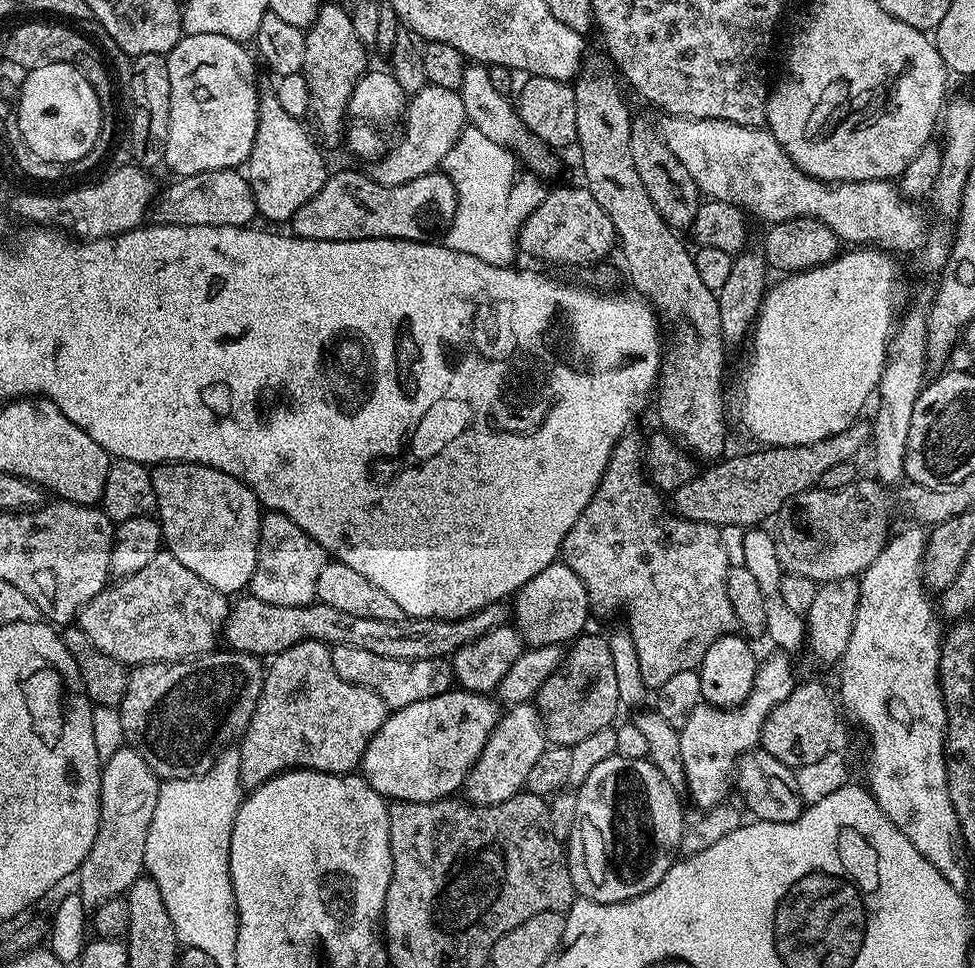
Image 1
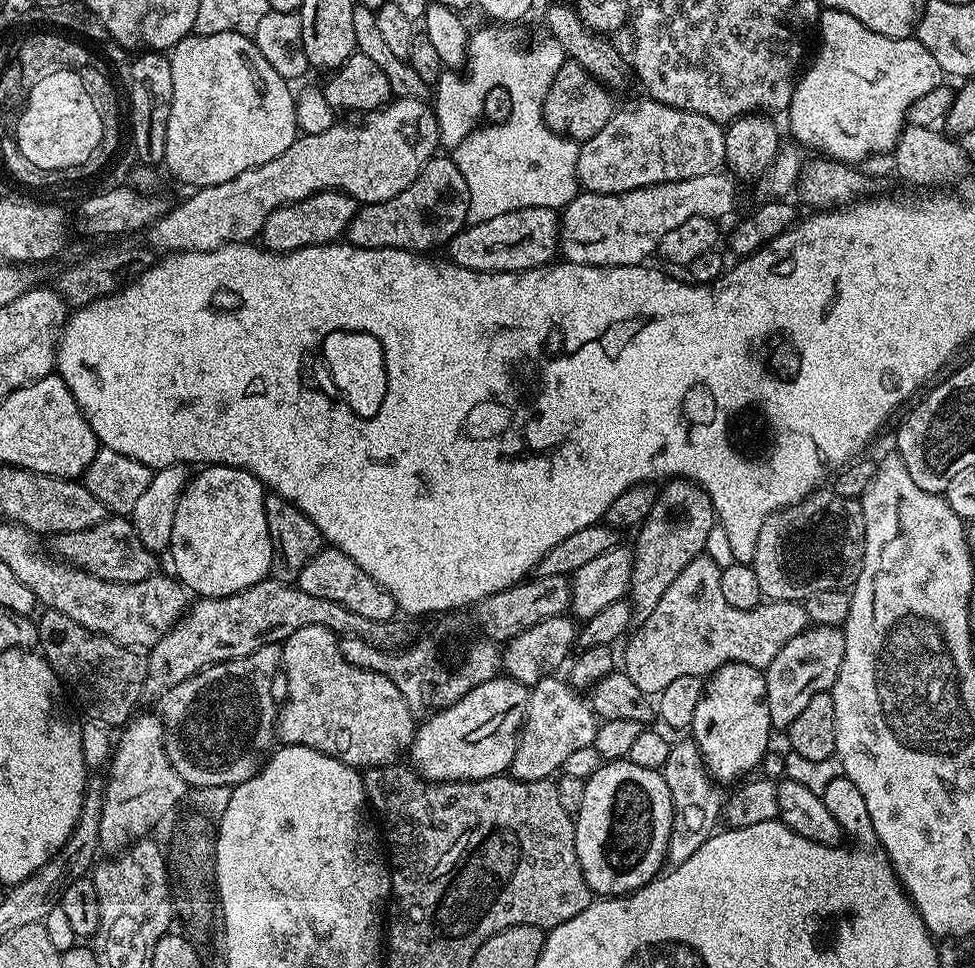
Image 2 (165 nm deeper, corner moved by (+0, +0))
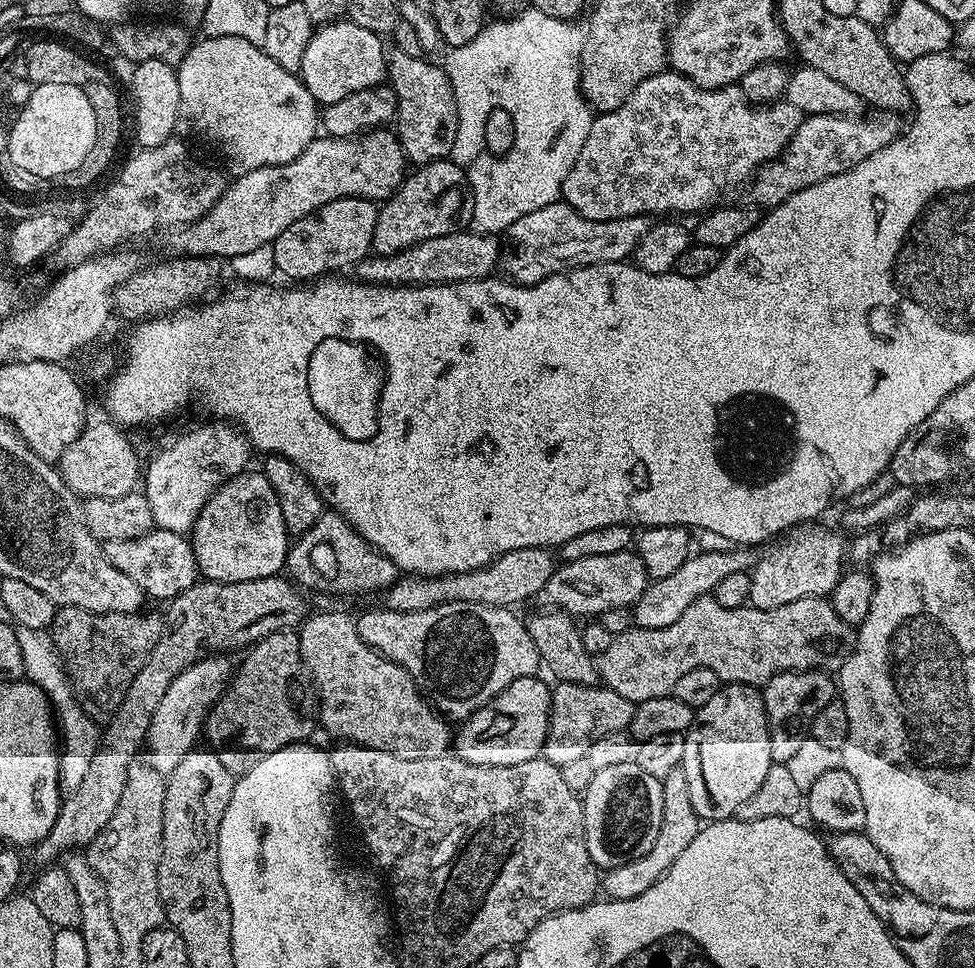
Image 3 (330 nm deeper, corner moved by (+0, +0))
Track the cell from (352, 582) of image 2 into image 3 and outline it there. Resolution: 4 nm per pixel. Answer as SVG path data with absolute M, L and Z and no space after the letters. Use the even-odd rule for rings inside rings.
M326 510L288 549L286 572L301 589L329 592L332 596L372 596L387 592L402 573L390 558L376 551L356 533L352 523L337 512Z

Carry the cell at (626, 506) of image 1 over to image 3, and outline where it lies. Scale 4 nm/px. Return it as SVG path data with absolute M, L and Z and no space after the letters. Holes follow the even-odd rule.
M709 594L698 598L698 602L688 607L686 614L682 614L682 618L678 618L678 622L673 622L671 626L633 627L632 632L628 631L613 635L610 646L606 646L606 650L600 653L595 666L603 687L614 690L622 694L622 698L633 702L669 695L678 678L682 678L686 670L694 670L698 666L714 670L721 682L753 686L767 684L770 678L780 672L805 672L808 668L819 668L832 674L846 663L848 655L856 646L853 625L842 622L842 618L834 614L831 599L822 596L798 598L798 602L790 602L786 606L762 610L751 606L718 606L716 599Z

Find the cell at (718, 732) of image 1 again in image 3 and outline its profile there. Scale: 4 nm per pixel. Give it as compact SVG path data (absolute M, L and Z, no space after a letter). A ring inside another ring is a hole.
M683 767L670 770L666 778L660 781L662 786L662 826L658 826L658 838L654 838L654 846L642 858L634 858L634 862L626 862L617 868L609 868L602 876L602 892L610 900L629 900L638 898L645 890L650 890L658 878L662 878L678 862L678 857L694 842L700 833L702 821L694 814L694 806L690 806L690 790L686 790L686 774Z

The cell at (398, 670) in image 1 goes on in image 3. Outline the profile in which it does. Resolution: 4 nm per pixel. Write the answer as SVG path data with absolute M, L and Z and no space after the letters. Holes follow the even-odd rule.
M450 602L417 612L395 612L383 606L372 608L355 617L356 629L369 646L390 662L402 666L412 675L412 681L420 689L421 696L445 717L467 718L488 704L510 682L518 678L535 676L541 671L542 661L530 638L527 623L515 616L515 611L494 606L482 606L474 602Z

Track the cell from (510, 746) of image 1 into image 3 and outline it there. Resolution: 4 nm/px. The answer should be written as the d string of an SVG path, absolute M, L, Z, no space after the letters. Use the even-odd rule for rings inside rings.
M563 682L555 686L557 688L551 689L550 723L542 753L543 759L552 764L562 765L566 762L574 762L574 758L587 756L593 740L611 732L627 729L636 709L633 701L622 698L622 694L603 686Z

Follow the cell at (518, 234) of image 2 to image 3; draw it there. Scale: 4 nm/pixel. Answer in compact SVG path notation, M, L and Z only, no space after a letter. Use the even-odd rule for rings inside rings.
M461 230L442 234L438 238L426 238L426 242L418 242L398 254L389 256L369 255L367 258L355 265L355 279L365 284L386 284L389 286L415 286L418 284L453 284L463 280L483 280L491 277L492 272L502 260L502 251L495 235L485 234L483 232L473 232L471 230Z

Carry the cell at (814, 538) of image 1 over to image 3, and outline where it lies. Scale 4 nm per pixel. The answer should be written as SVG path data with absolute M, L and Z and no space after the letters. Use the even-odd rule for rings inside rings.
M824 522L797 524L783 539L776 542L781 544L773 543L773 548L757 559L756 567L750 573L752 581L748 604L751 607L770 610L798 602L798 598L827 597L834 590L846 571L846 540L843 540L845 537L835 527L827 528L820 523Z

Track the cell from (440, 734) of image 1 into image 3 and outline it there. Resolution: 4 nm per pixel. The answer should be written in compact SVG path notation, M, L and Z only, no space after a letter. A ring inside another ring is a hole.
M539 675L518 678L506 686L488 704L483 704L477 712L472 713L463 721L460 729L454 732L454 752L461 760L471 764L486 766L514 766L518 762L537 759L544 751L544 740L548 737L550 723L550 705L552 694L549 685L540 681Z

